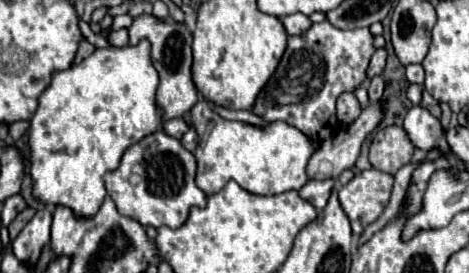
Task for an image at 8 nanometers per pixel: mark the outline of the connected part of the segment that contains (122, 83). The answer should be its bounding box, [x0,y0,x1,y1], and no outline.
[29,39,163,217]

